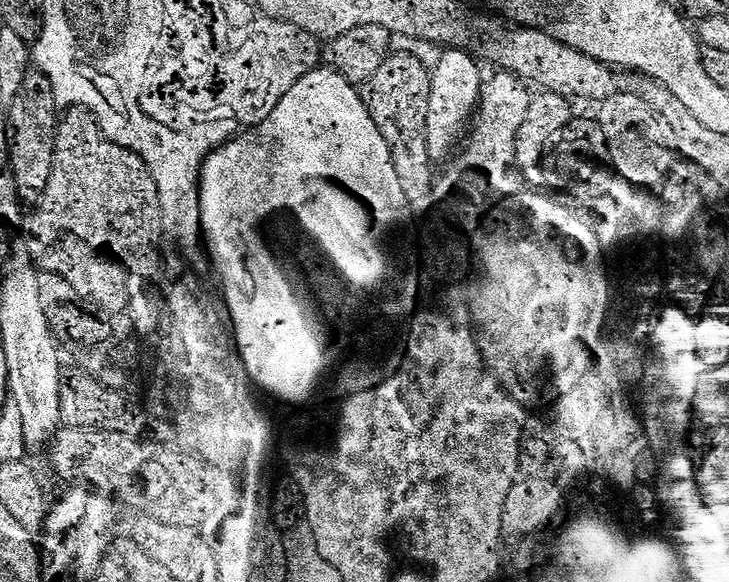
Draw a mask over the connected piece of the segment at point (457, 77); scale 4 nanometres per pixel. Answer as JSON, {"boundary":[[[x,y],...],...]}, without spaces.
{"boundary":[[[449,48],[441,53],[440,61],[436,65],[433,63],[430,68],[432,74],[430,110],[426,114],[426,134],[428,135],[426,146],[433,162],[444,159],[447,161],[453,155],[452,147],[455,146],[456,139],[460,135],[461,137],[465,135],[479,105],[482,83],[481,65],[473,53],[462,48]]]}

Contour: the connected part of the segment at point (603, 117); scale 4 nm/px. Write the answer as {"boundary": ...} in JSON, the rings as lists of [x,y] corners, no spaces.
{"boundary":[[[625,91],[603,101],[599,108],[598,123],[606,136],[613,173],[625,185],[637,185],[645,190],[651,189],[651,184],[663,184],[678,161],[674,130],[670,130],[670,125],[650,105],[642,102],[642,98]]]}

